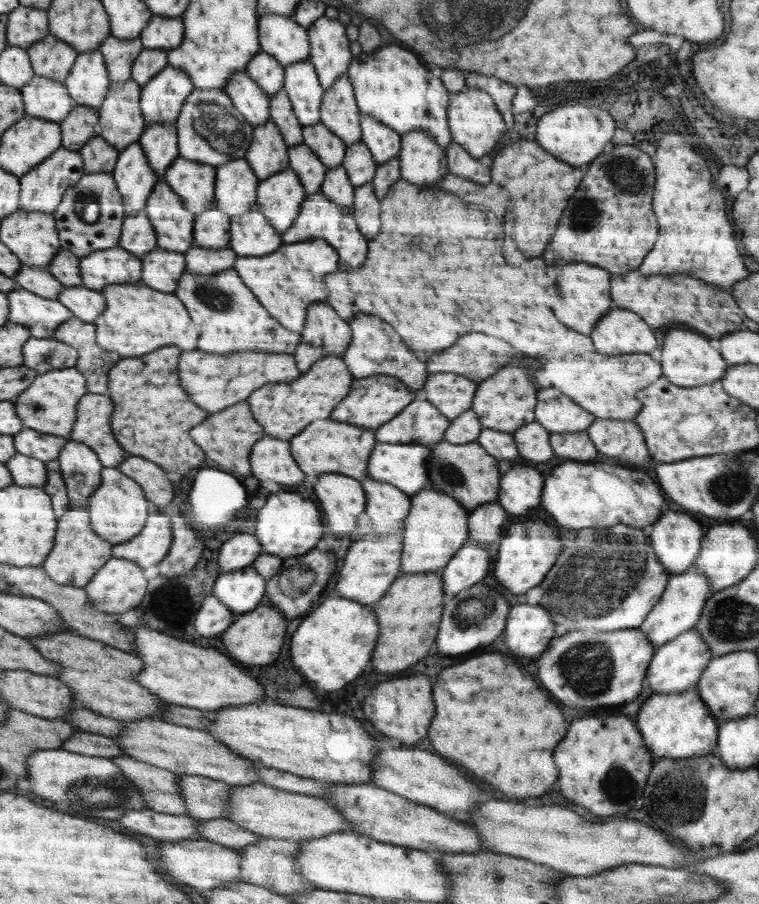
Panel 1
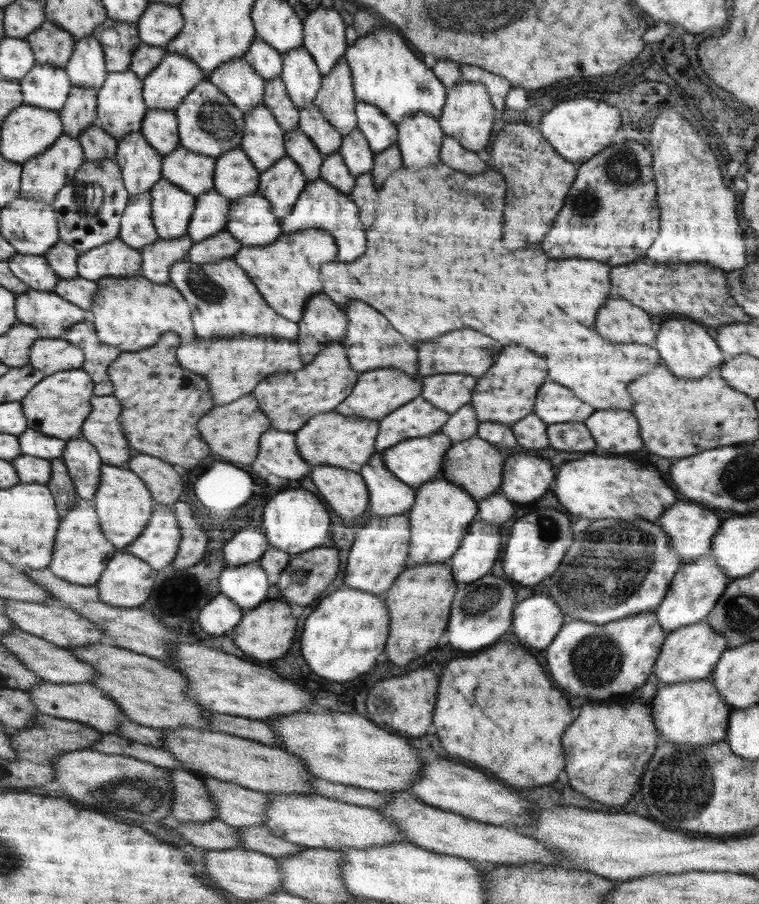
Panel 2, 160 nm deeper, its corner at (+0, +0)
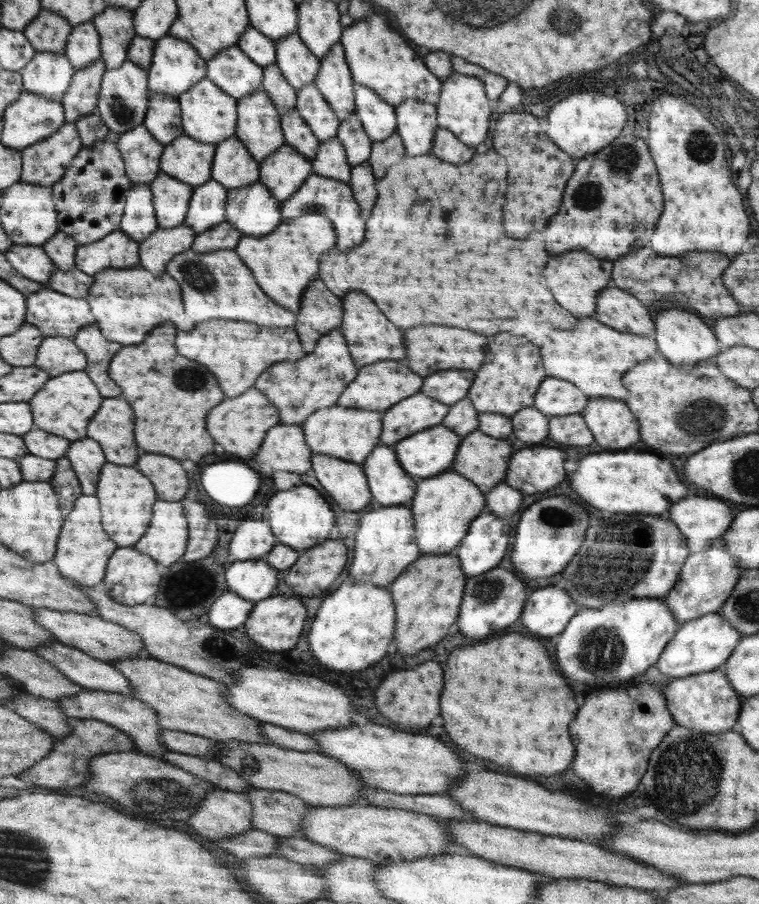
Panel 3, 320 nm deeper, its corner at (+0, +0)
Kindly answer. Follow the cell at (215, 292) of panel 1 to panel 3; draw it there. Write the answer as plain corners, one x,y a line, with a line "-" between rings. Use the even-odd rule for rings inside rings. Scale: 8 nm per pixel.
190,249
174,258
166,265
166,273
174,276
186,292
186,313
194,325
212,319
250,321
263,327
295,327
297,315
286,310
284,305
274,304
270,296
256,284
251,270
242,262
235,249
222,249
199,253

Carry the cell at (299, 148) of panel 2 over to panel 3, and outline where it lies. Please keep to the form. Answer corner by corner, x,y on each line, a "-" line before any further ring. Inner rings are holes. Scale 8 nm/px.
296,108
281,115
281,125
284,129
285,143
312,162
320,150
321,141

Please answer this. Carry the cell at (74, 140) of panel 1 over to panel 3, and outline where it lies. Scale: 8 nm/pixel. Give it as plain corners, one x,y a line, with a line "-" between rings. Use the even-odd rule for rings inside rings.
101,59
76,70
73,82
61,101
65,109
65,122
75,122
81,116
95,113
104,71
106,66

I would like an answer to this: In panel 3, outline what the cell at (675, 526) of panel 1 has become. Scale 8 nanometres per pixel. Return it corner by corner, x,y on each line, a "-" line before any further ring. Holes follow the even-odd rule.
692,496
692,498
684,498
667,511
665,517
674,522
681,534
686,538
689,553
704,552
710,548
710,544
718,539
724,532
728,531
735,513
730,510
730,506
716,496

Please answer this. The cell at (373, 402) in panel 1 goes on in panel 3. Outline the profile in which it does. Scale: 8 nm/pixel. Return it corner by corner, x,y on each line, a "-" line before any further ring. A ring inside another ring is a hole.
384,360
382,364
372,364
362,368
362,376
358,376
358,380
354,380
354,384
350,384
350,388
346,388
346,392
342,394
342,406
386,412
396,402
420,392
420,386
422,386
422,376
414,374
412,370
408,370
408,366
396,360

